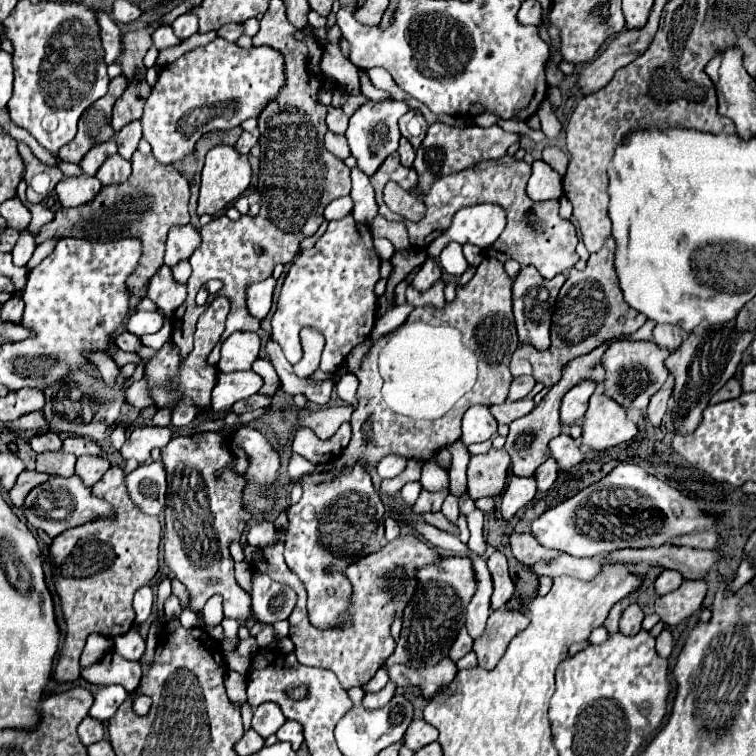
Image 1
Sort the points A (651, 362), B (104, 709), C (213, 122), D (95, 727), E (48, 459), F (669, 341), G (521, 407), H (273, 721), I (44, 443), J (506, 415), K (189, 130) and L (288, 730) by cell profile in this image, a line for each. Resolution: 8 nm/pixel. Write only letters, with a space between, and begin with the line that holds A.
A
B
C K
D
E
F
G J
H
I
L

